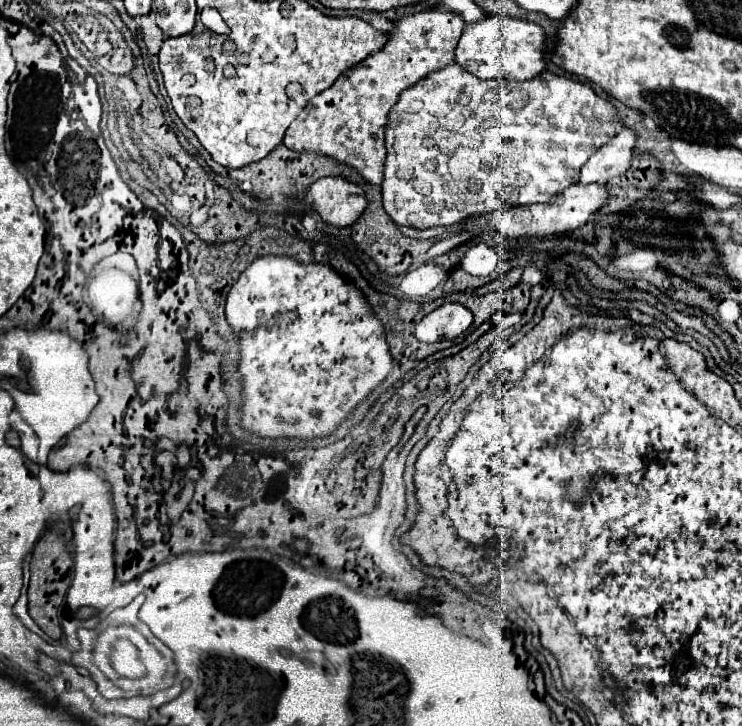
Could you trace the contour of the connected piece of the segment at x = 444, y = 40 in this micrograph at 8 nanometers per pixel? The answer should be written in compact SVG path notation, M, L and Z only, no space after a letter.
M440 9L420 11L416 15L408 15L408 17L394 21L394 31L388 35L390 39L384 45L384 49L378 55L364 59L352 71L346 71L330 89L326 89L326 91L318 93L318 97L310 99L310 103L302 109L298 119L294 119L292 125L288 127L282 143L292 151L312 151L312 153L322 153L322 155L334 157L340 163L348 163L348 165L356 167L368 183L380 185L382 183L382 165L386 159L384 131L386 131L390 109L398 103L398 97L404 89L416 85L420 79L428 77L428 73L444 69L454 63L454 49L462 37L464 25L466 23L458 13L440 11Z

